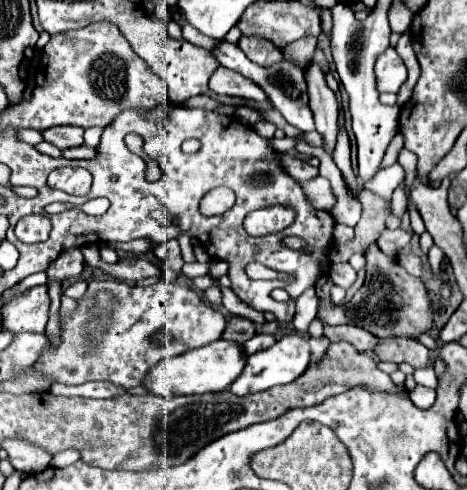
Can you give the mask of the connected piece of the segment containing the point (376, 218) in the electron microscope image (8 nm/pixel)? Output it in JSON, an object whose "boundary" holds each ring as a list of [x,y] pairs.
{"boundary":[[[361,191],[359,193],[359,199],[363,203],[363,217],[361,221],[357,223],[355,227],[355,237],[353,241],[349,241],[345,245],[343,251],[331,251],[329,255],[330,262],[347,262],[351,255],[355,253],[365,253],[365,249],[377,241],[379,233],[381,233],[385,227],[385,201],[375,195],[374,193],[367,193],[367,191]]]}

